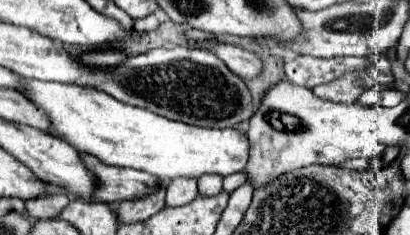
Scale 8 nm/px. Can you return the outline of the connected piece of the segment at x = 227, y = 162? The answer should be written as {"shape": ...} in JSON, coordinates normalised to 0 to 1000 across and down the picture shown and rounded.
{"shape":[[[61,340],[61,357],[71,357],[71,391],[61,391],[61,409],[120,477],[120,511],[129,545],[139,545],[139,579],[163,596],[193,647],[256,681],[256,698],[349,723],[388,766],[422,766],[485,757],[495,740],[559,749],[588,732],[607,681],[612,604],[573,545],[534,553],[422,519],[354,460],[295,443],[256,391],[183,357],[95,340]]]}

